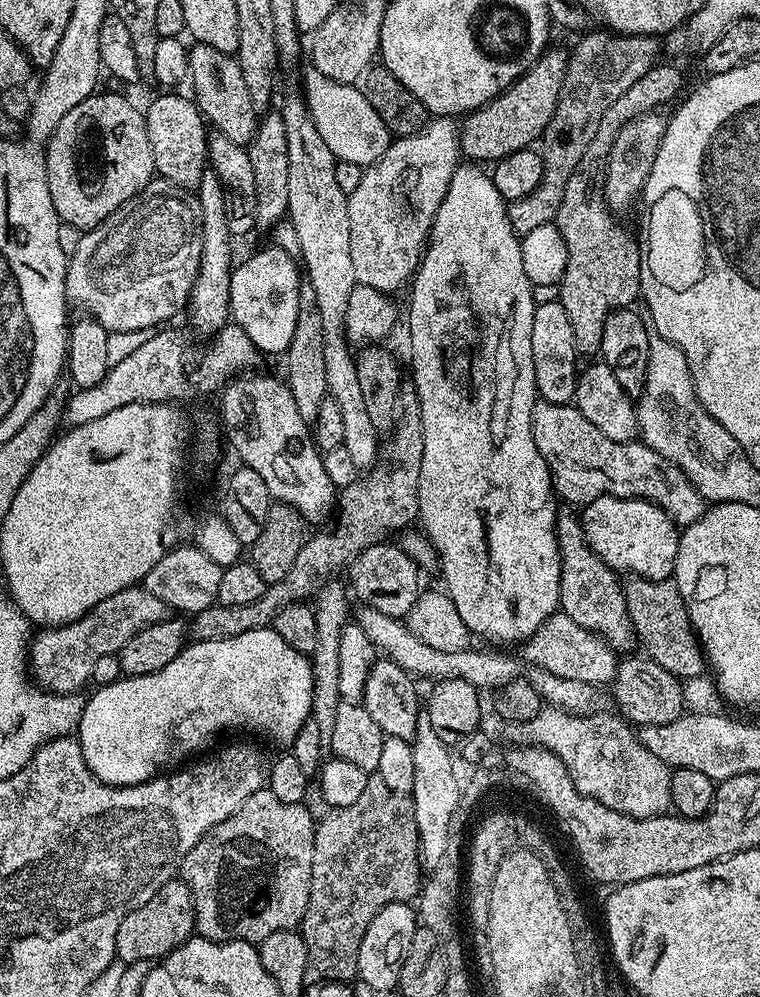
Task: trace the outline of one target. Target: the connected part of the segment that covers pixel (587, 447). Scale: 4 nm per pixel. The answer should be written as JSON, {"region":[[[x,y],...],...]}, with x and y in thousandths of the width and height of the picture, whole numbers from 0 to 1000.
{"region":[[[707,400],[700,408],[700,434],[703,447],[708,447],[708,455],[718,461],[718,467],[726,472],[726,488],[738,503],[749,502],[753,506],[767,508],[782,504],[788,497],[817,497],[825,502],[853,502],[864,506],[883,522],[892,528],[904,528],[918,524],[926,515],[929,503],[922,493],[911,486],[908,479],[903,479],[892,467],[882,465],[871,455],[866,455],[846,443],[808,443],[780,427],[771,423],[771,419],[751,404],[725,405],[716,400]]]}

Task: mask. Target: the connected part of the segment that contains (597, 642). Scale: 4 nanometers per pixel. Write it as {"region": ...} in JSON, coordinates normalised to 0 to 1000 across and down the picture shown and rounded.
{"region":[[[736,612],[724,620],[718,620],[716,627],[696,642],[688,643],[688,650],[687,662],[691,667],[712,670],[734,680],[750,680],[755,684],[780,688],[800,688],[811,678],[812,651],[803,649],[791,638],[761,628],[755,620]]]}

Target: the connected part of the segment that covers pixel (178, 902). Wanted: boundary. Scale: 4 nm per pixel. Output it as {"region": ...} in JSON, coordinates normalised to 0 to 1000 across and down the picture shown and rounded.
{"region":[[[229,881],[197,901],[197,905],[179,907],[172,915],[161,921],[161,929],[155,929],[153,942],[153,963],[164,968],[176,965],[209,965],[222,959],[239,945],[253,942],[258,935],[258,918],[253,908],[250,893],[241,882]]]}

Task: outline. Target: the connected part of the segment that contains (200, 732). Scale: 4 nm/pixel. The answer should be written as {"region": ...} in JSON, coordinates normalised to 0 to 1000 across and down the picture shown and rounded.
{"region":[[[354,628],[339,632],[324,632],[324,636],[313,636],[308,640],[292,640],[291,642],[259,642],[249,645],[229,660],[229,664],[222,664],[220,668],[213,668],[203,676],[191,678],[163,678],[151,682],[147,686],[133,686],[125,691],[126,695],[112,701],[105,729],[103,731],[103,741],[108,748],[108,756],[113,760],[113,768],[137,786],[151,786],[154,790],[164,790],[172,786],[191,786],[195,782],[203,782],[207,778],[220,775],[222,771],[236,762],[246,760],[251,754],[263,754],[288,734],[300,734],[304,730],[317,730],[321,734],[338,734],[342,738],[349,738],[353,742],[359,742],[363,746],[383,747],[384,741],[397,732],[397,728],[409,719],[409,694],[413,692],[413,680],[411,679],[411,664],[401,655],[387,652]]]}

